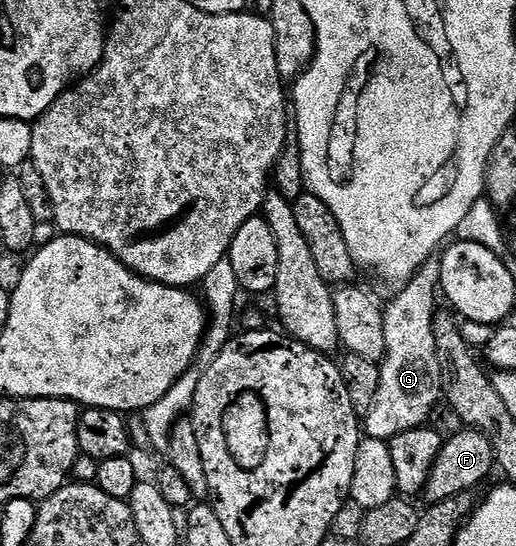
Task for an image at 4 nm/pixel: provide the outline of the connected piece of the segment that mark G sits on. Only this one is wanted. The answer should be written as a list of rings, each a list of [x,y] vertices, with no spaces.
[[[431,257],[416,270],[410,281],[400,290],[397,299],[390,305],[387,304],[383,313],[383,327],[385,328],[385,350],[384,358],[380,363],[381,385],[378,388],[377,400],[369,410],[363,420],[364,433],[373,439],[389,442],[401,432],[416,430],[420,426],[426,425],[429,416],[436,408],[438,402],[443,398],[443,373],[441,364],[437,357],[436,341],[432,332],[432,320],[437,313],[436,300],[439,300],[440,278],[441,278],[441,258]]]

